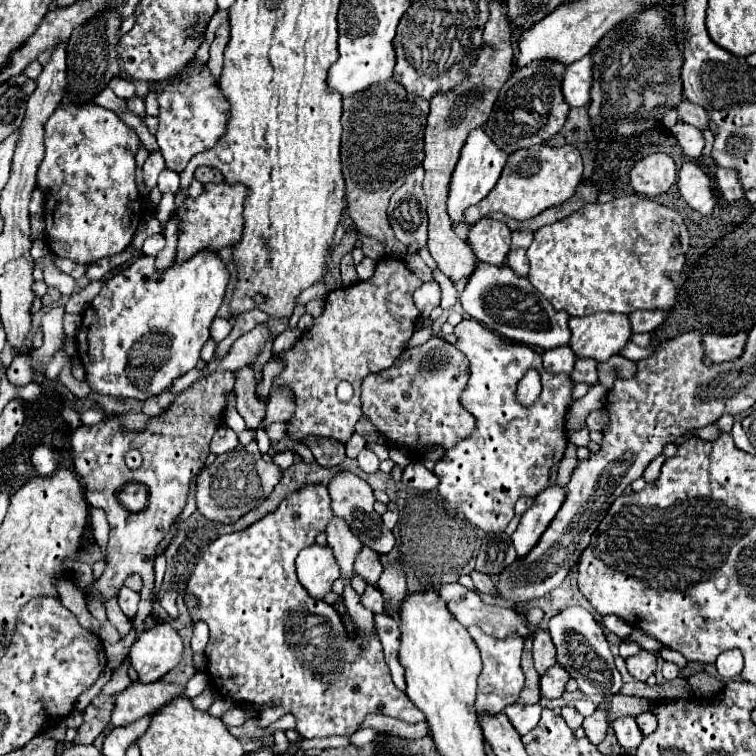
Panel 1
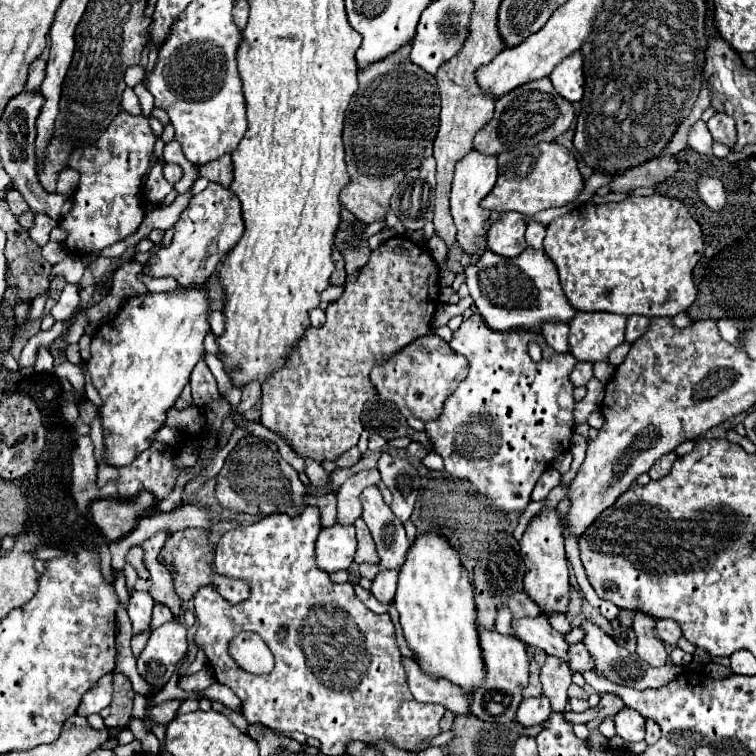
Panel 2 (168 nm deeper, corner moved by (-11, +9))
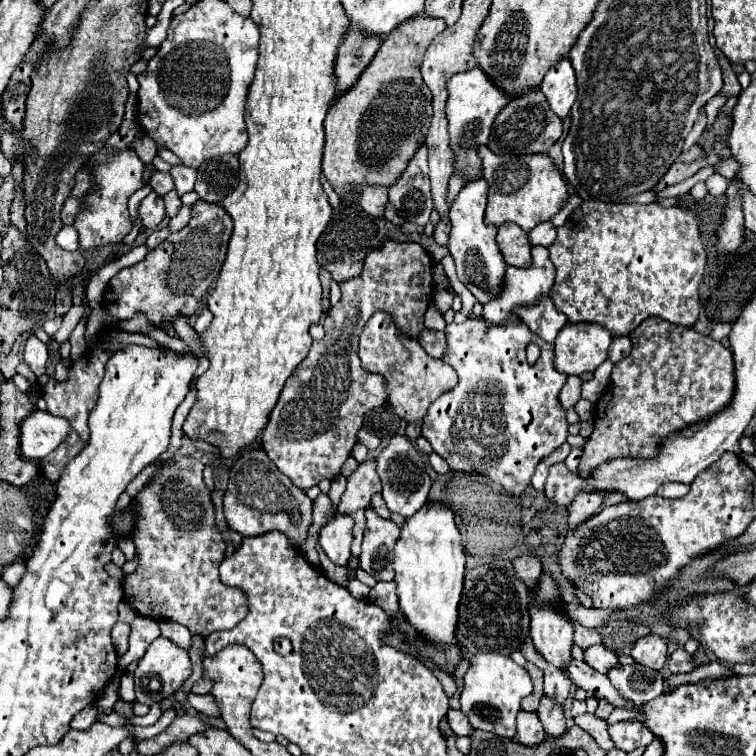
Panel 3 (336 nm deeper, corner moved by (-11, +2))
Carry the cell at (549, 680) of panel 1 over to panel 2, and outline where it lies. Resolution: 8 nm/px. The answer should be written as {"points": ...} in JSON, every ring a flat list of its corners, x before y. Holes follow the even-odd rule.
{"points":[[580,642,580,644,572,644,570,646,570,668,574,672,584,672,584,670,592,670,594,668,594,658,590,656,588,648]]}

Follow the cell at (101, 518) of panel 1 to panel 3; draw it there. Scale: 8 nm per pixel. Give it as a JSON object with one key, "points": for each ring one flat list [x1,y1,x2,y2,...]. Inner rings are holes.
{"points":[[116,623,112,629,112,641,120,655,128,649,128,633,130,633,130,625,126,623]]}

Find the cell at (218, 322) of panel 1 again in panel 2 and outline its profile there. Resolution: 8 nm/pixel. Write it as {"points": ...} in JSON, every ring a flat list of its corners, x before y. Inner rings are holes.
{"points":[[212,312,208,316,208,322,210,322,210,328,216,336,220,336,224,332,224,314,222,312]]}

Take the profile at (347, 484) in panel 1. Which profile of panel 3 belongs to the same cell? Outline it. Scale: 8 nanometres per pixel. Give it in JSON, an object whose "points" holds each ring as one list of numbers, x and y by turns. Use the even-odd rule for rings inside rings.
{"points":[[374,507,366,509,366,533,362,543,360,567,376,581,392,581,392,555,396,539,400,539,400,527,392,519,382,519]]}

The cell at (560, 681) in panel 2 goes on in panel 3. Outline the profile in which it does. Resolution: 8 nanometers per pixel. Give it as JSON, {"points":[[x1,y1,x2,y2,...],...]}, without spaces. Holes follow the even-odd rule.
{"points":[[542,697,540,701,540,707,538,707,538,717,544,725,544,731,546,735,550,737,558,737,566,731,566,717,564,717,564,709,562,707,556,707,556,703,552,703,552,699,548,697]]}

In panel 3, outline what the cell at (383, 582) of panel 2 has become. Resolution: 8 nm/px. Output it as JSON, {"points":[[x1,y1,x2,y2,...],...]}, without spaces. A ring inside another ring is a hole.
{"points":[[378,581,376,587,370,589,370,603,378,605,380,609,384,609,388,615,398,613,398,597,396,597,396,583,394,581]]}

